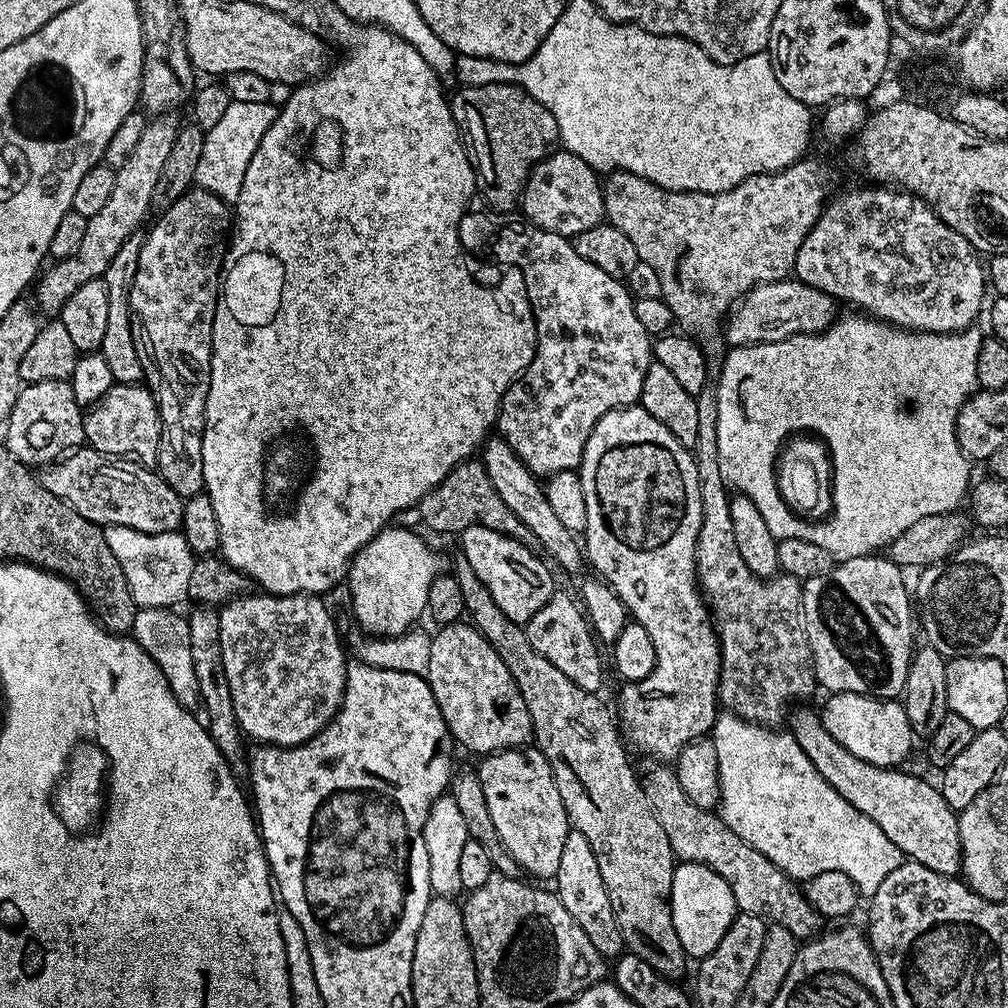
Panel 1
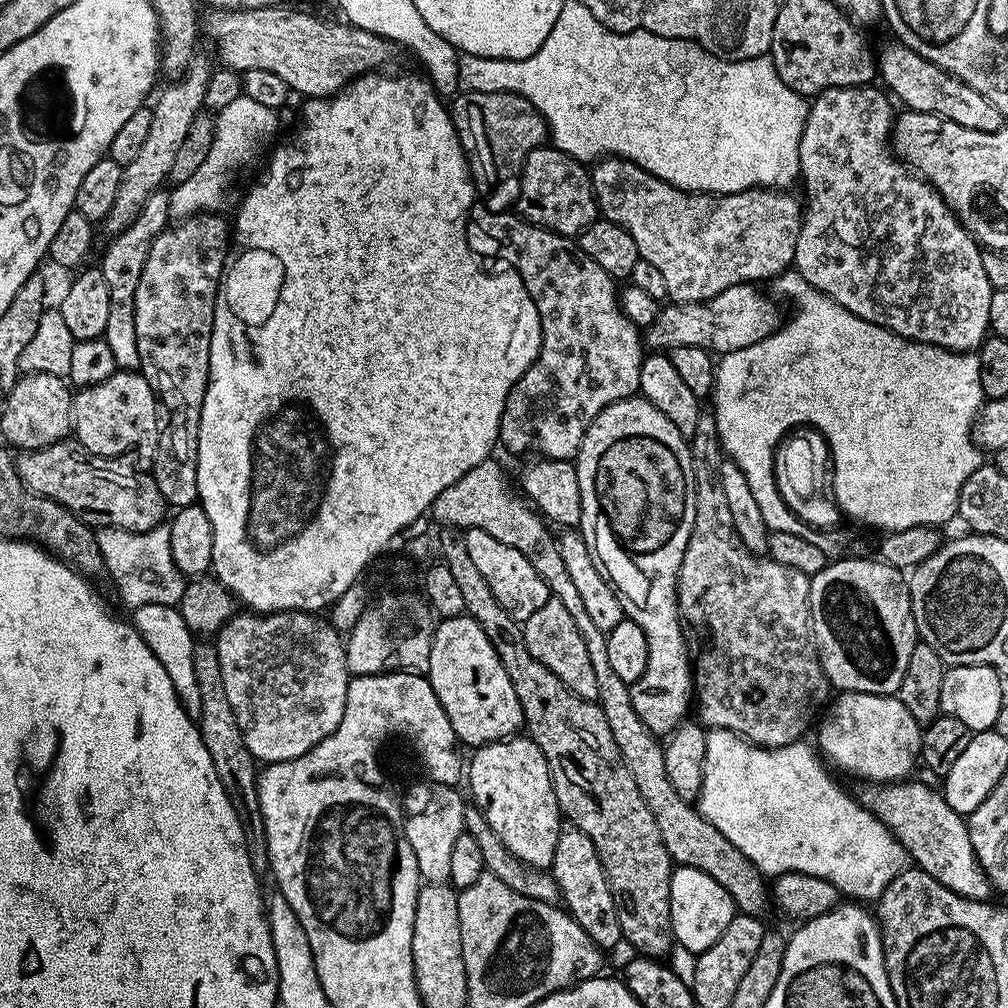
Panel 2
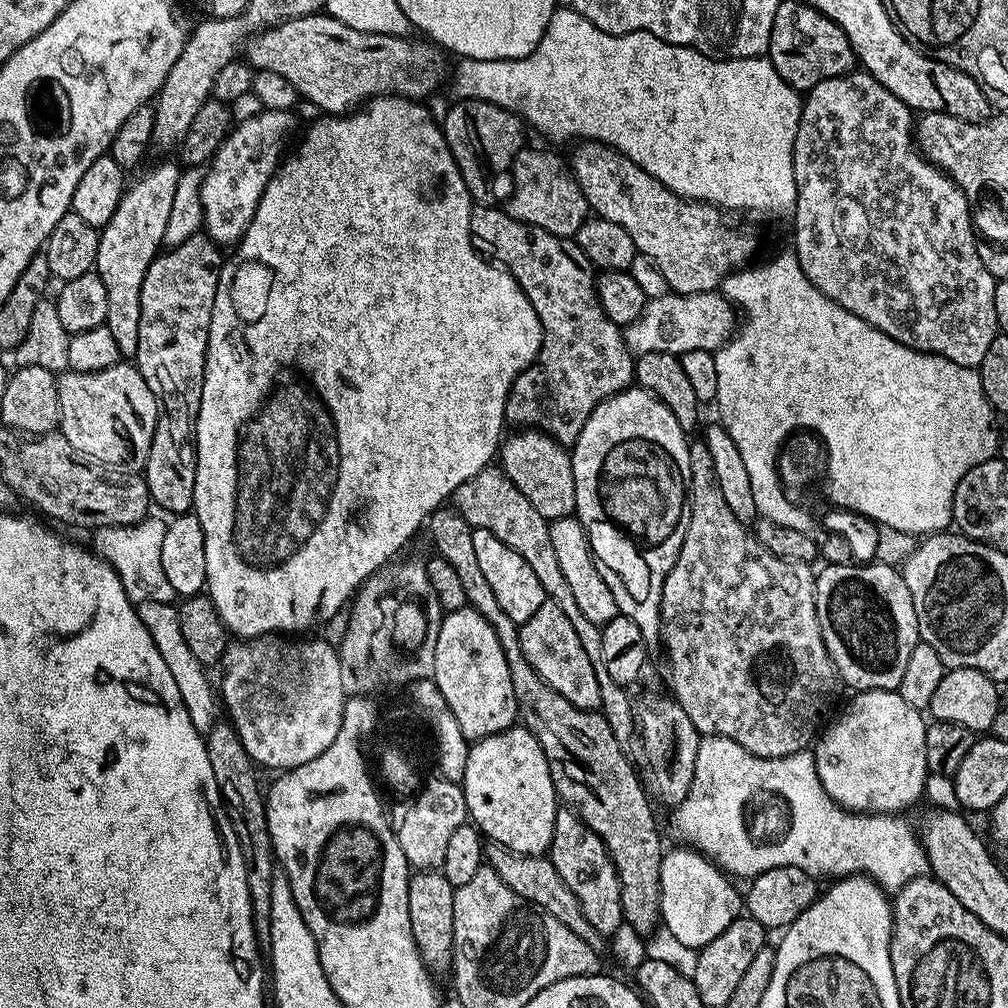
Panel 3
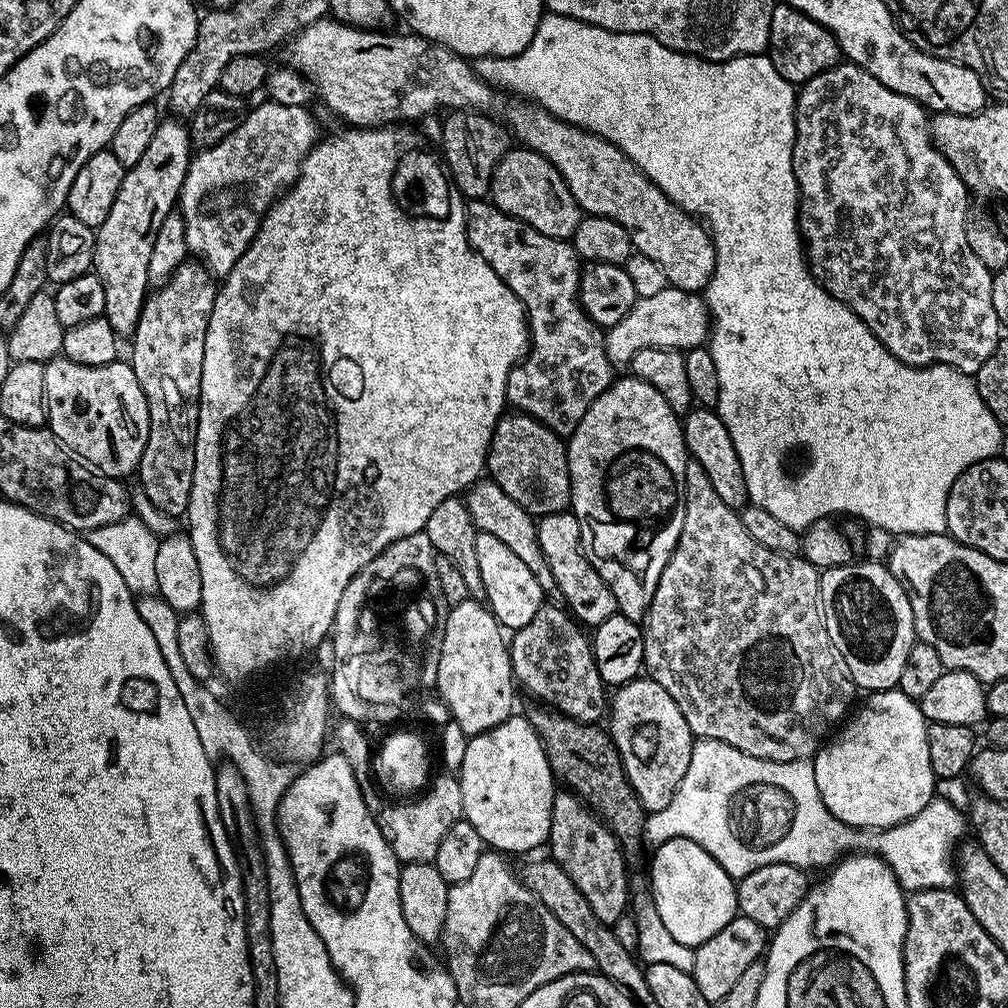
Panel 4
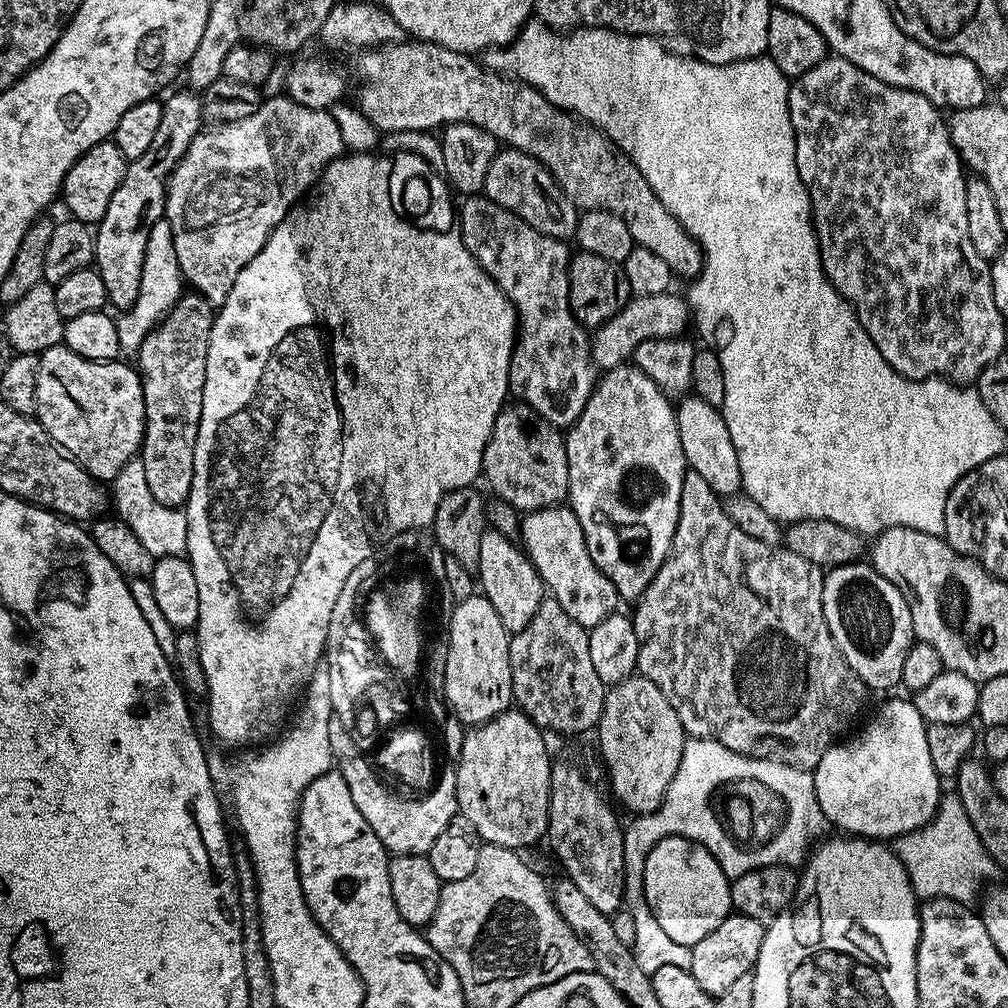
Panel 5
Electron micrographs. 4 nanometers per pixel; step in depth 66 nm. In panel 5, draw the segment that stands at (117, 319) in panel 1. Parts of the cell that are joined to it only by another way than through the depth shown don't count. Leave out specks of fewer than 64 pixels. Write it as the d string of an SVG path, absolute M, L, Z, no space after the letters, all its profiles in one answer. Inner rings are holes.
M183 91L163 101L162 122L154 134L154 142L150 142L150 150L125 167L122 182L118 190L114 190L114 198L110 198L110 206L106 206L106 214L94 228L94 267L106 286L108 304L116 310L132 308L134 298L138 298L146 238L150 236L154 222L165 219L168 179L205 123L201 97L195 91Z

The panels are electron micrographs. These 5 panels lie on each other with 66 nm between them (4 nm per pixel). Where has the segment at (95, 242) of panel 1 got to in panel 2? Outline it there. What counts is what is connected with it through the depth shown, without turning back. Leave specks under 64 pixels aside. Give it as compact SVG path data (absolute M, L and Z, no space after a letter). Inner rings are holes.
M200 54L193 55L184 70L184 75L173 79L172 84L160 97L156 104L151 105L152 117L150 118L150 130L145 138L138 155L122 168L122 182L118 182L118 194L114 197L114 210L108 215L106 227L109 233L115 234L126 230L130 222L142 210L146 198L157 192L168 180L170 166L174 166L174 158L178 155L178 149L182 146L182 138L186 138L190 130L190 122L204 108L206 98L206 82L210 82L214 71L214 64L211 64L206 57Z

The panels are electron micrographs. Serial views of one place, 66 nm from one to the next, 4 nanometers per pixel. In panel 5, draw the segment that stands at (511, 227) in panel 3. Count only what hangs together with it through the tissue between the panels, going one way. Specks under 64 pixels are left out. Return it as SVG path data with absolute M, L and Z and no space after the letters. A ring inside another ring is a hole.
M468 194L458 204L458 223L466 250L482 266L482 270L506 294L516 307L518 331L508 371L508 391L517 401L529 404L535 412L555 428L567 430L586 410L590 394L596 389L598 369L592 360L592 342L586 328L576 320L570 306L569 245L555 240L518 218L510 210L498 206L483 194Z

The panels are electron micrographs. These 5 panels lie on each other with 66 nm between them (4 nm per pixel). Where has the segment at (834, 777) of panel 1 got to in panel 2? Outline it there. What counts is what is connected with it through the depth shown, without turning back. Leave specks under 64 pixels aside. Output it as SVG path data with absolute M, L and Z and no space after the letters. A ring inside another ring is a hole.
M908 778L903 782L889 782L887 784L865 783L864 788L858 793L858 799L862 807L870 810L877 820L882 821L892 833L892 837L899 842L905 852L914 861L915 867L921 868L930 878L942 882L950 890L954 890L960 896L968 900L989 899L994 889L991 882L986 878L978 858L974 854L974 846L970 846L970 834L968 833L968 821L960 816L946 802L943 791L931 788L928 784L919 784L916 778Z

